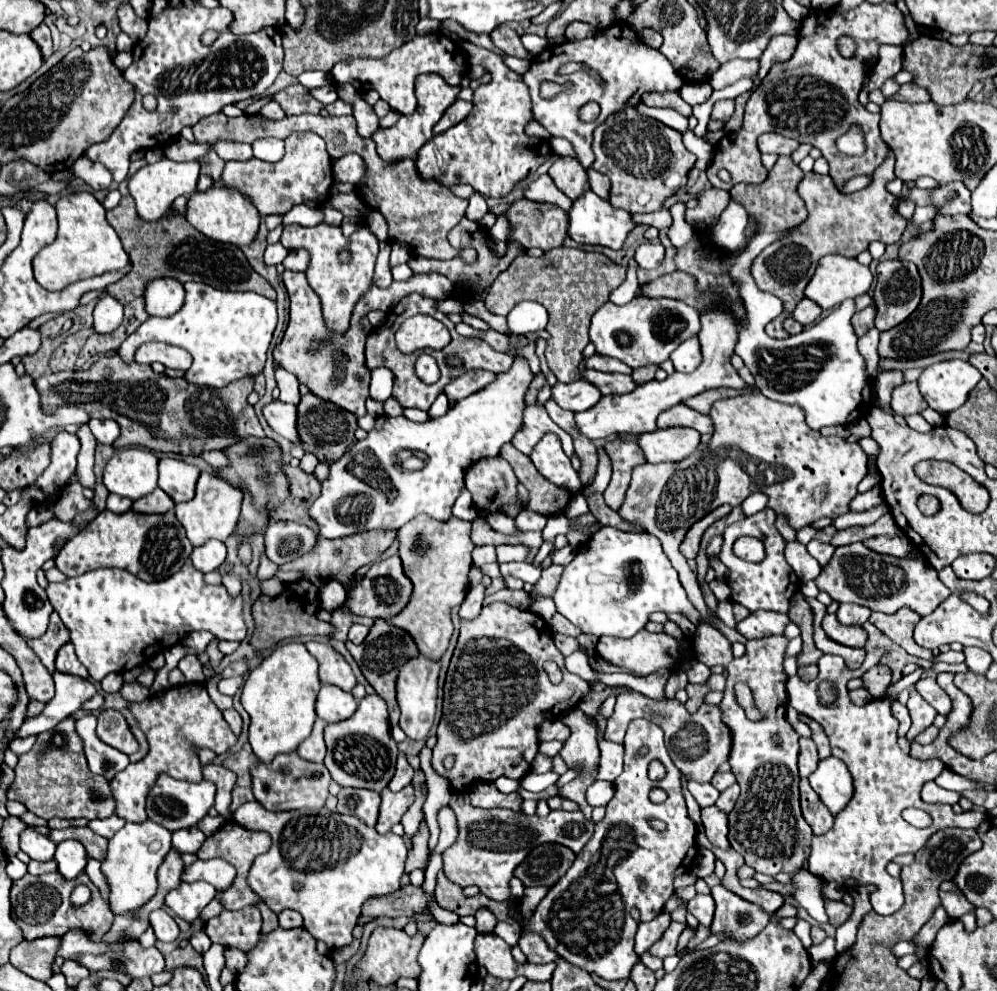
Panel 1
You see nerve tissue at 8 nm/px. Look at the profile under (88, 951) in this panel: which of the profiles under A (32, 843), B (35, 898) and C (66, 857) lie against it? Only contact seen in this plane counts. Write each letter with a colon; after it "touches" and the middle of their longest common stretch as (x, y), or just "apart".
A: apart
B: touches (82, 931)
C: apart

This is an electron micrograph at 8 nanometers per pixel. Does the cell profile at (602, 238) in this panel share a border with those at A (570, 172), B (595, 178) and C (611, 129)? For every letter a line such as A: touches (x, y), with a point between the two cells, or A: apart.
A: touches (580, 194)
B: touches (598, 195)
C: touches (619, 207)

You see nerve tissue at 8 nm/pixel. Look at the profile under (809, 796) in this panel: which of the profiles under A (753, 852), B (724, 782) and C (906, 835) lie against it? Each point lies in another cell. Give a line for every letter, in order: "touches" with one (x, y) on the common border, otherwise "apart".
A: touches (806, 822)
B: apart
C: touches (829, 829)

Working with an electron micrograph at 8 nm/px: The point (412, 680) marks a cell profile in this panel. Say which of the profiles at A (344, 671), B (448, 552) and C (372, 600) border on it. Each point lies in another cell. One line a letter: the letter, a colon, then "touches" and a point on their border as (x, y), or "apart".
A: apart
B: touches (429, 657)
C: apart

